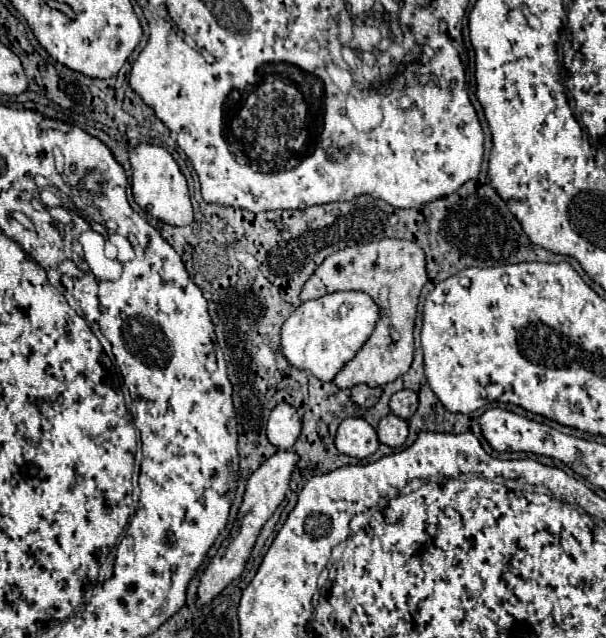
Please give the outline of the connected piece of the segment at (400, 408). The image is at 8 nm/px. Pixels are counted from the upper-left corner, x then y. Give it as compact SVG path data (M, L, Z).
M411 390L395 392L389 400L389 408L391 408L391 414L395 414L403 420L409 420L415 414L415 408L417 408L415 392L411 392Z

